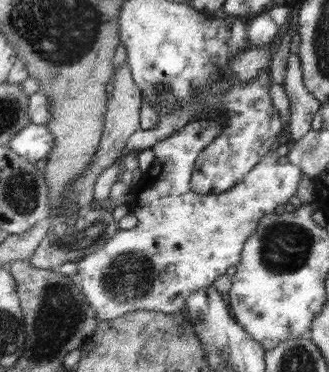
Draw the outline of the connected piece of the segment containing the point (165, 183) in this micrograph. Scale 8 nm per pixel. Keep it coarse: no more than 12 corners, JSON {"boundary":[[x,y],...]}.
{"boundary":[[199,116],[151,147],[119,228],[77,262],[100,321],[184,310],[240,263],[303,170],[276,151],[228,192]]}

